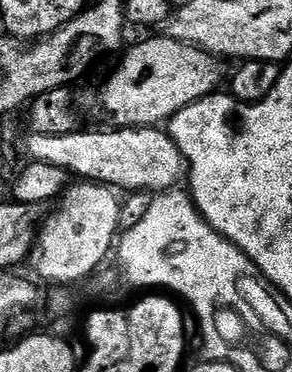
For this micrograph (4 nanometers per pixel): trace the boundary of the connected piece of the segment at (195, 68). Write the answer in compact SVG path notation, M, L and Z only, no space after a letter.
M163 34L127 50L103 88L103 108L115 128L162 125L185 106L204 100L218 89L215 88L219 84L216 57L191 44L182 44Z

